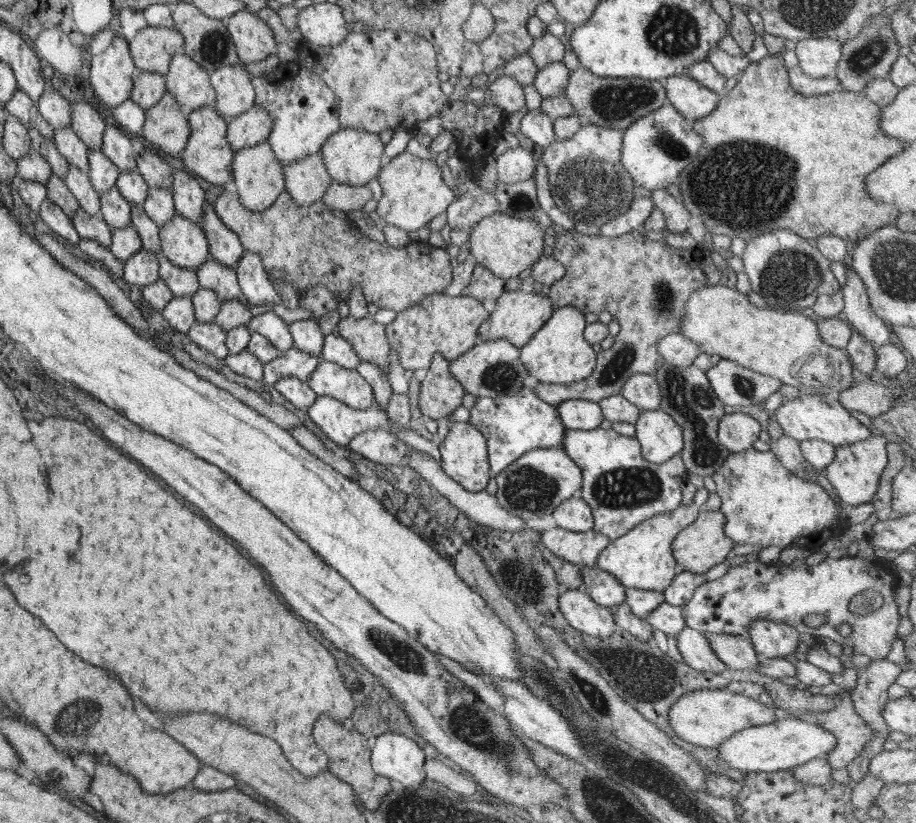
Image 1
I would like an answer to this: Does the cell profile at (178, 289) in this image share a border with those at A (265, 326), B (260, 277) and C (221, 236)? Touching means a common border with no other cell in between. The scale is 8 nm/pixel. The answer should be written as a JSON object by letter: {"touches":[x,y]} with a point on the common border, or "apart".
{"A":"apart","B":"apart","C":"apart"}

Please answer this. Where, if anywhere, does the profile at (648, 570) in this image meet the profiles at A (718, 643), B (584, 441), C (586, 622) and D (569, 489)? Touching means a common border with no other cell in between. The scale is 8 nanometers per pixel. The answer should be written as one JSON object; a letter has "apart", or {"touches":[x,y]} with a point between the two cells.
{"A":"apart","B":{"touches":[644,520]},"C":"apart","D":"apart"}

